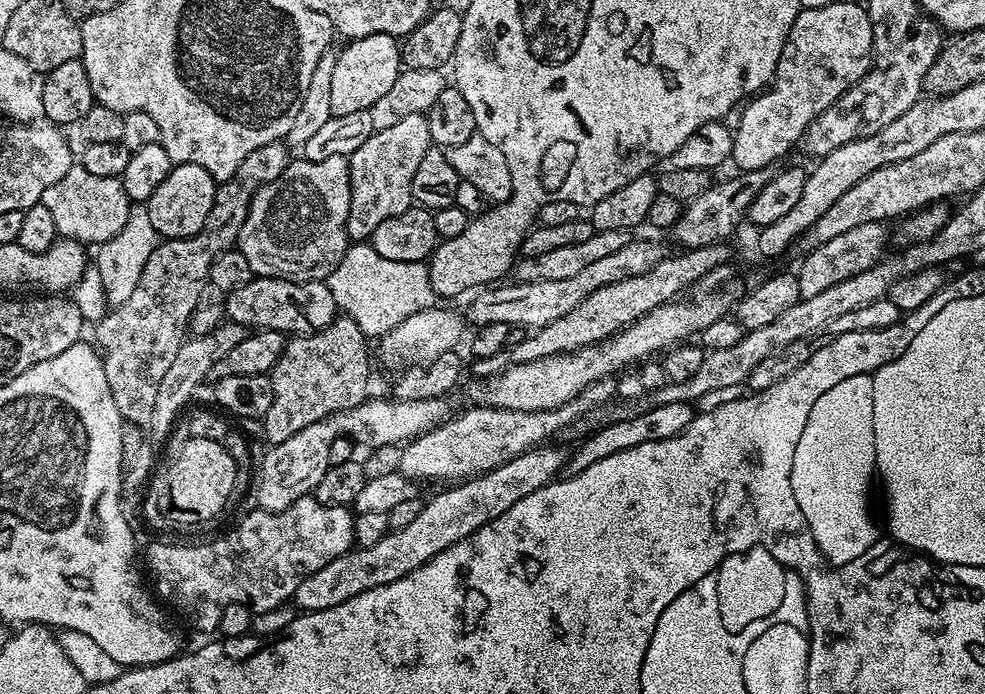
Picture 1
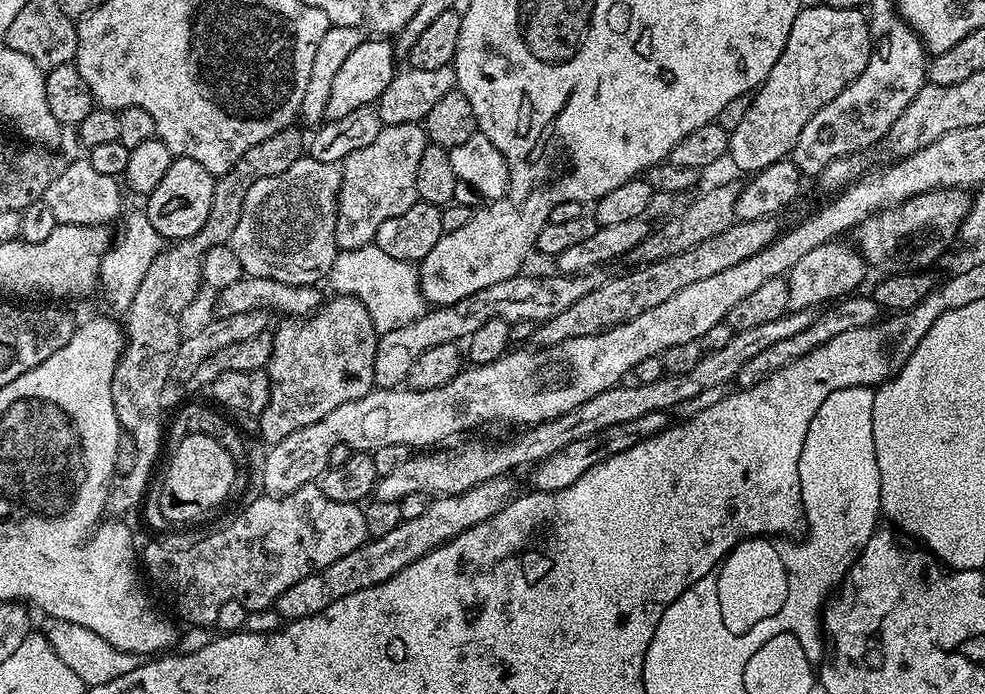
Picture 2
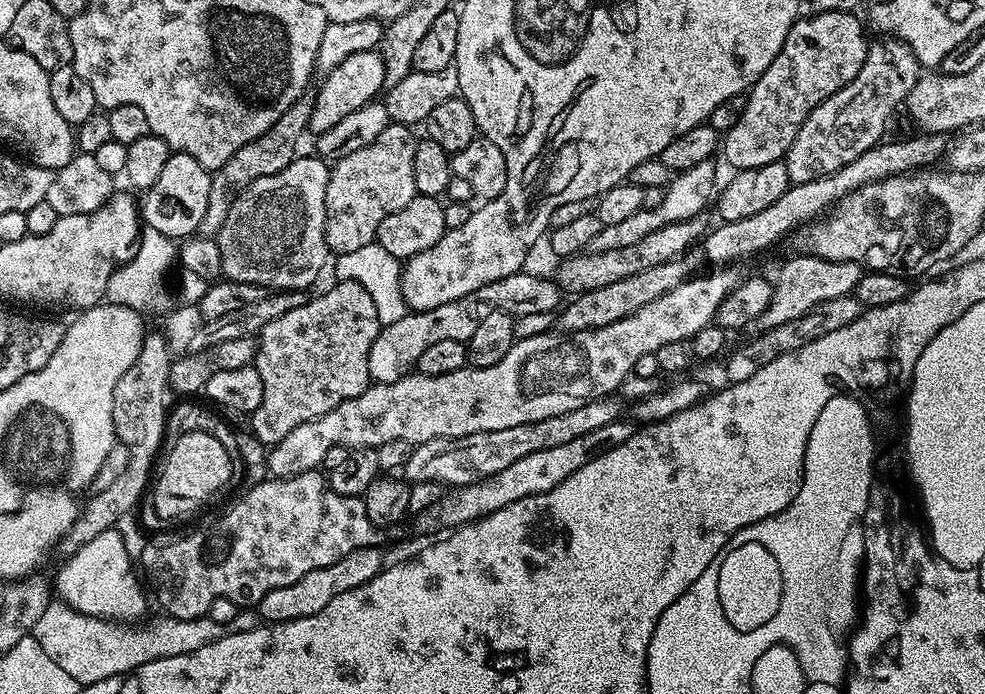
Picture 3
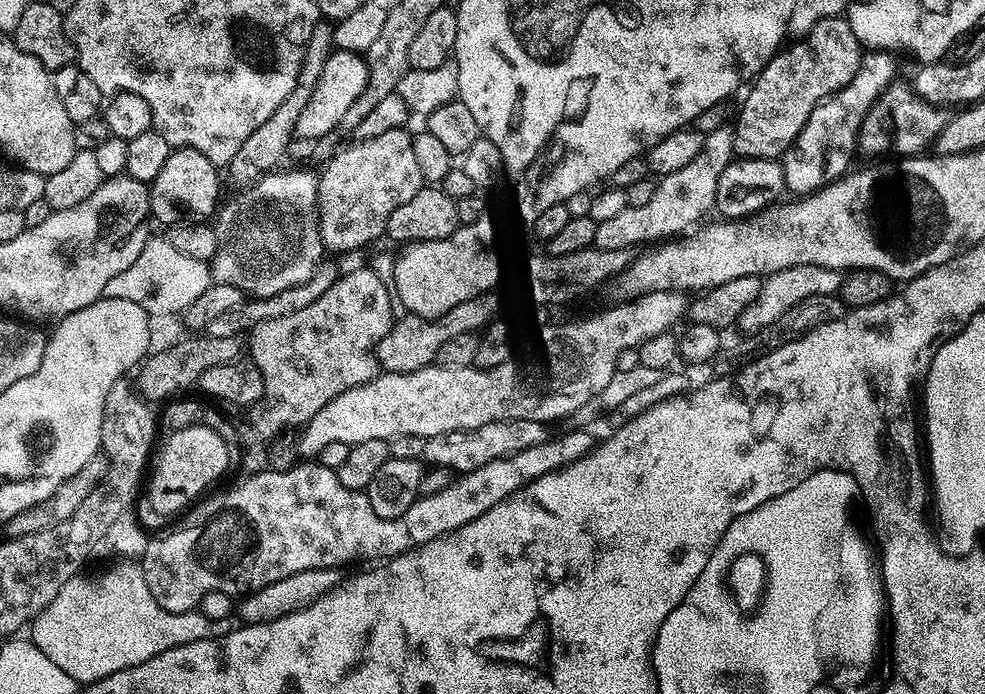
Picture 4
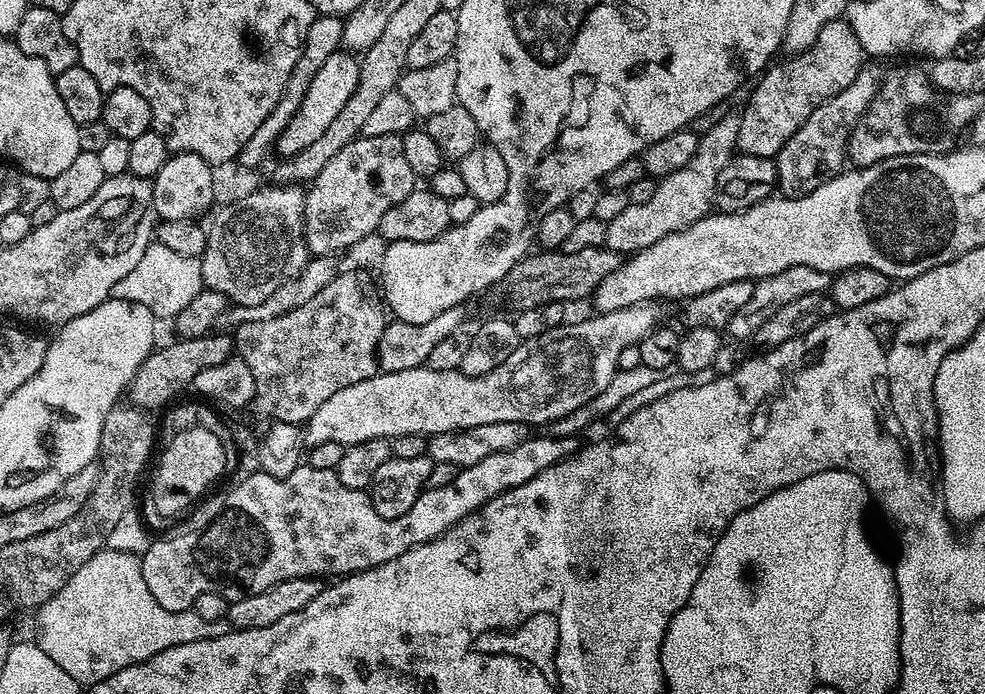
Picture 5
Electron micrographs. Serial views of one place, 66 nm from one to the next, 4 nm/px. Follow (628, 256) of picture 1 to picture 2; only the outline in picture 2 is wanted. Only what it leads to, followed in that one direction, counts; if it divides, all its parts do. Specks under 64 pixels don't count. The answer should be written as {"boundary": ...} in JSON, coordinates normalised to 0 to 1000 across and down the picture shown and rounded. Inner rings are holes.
{"boundary":[[[602,389],[587,398],[535,398],[529,395],[522,401],[514,401],[514,406],[505,406],[503,412],[493,412],[493,418],[485,418],[485,424],[477,424],[469,429],[469,435],[461,435],[454,441],[443,441],[431,448],[429,455],[416,464],[415,468],[396,476],[387,483],[382,493],[380,510],[380,555],[382,559],[404,559],[413,549],[416,527],[420,527],[420,516],[437,499],[462,496],[474,491],[497,458],[510,458],[517,464],[524,461],[542,461],[551,464],[559,455],[566,454],[577,441],[598,424],[615,403],[612,390]]]}

